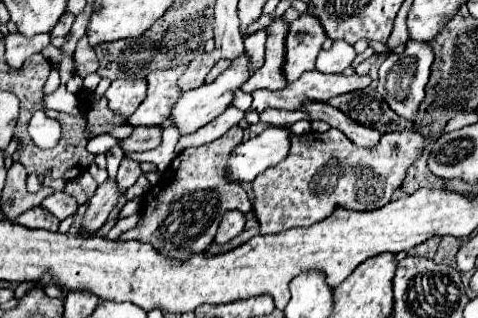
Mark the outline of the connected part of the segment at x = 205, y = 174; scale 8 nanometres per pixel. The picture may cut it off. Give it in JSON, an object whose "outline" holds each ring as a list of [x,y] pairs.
{"outline":[[[233,126],[221,138],[199,148],[187,148],[179,156],[175,156],[169,170],[147,194],[139,224],[133,230],[121,234],[119,240],[143,240],[155,244],[155,248],[159,250],[171,252],[171,256],[205,252],[213,242],[219,220],[227,210],[241,210],[247,214],[253,208],[247,192],[225,176],[229,156],[235,146],[241,144],[241,140],[243,130],[239,126]]]}

